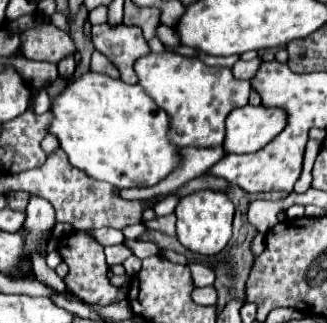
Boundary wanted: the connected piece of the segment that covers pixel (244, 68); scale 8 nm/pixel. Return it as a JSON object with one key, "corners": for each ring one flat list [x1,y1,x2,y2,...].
{"corners":[[257,56,255,60,251,60,251,62,243,62,243,60,239,60,235,66,233,66,233,74,235,74,235,78,241,78,241,80,251,80,255,74,257,74,257,70,259,70,259,66,261,66,261,56]]}

